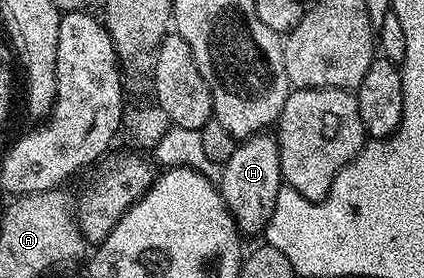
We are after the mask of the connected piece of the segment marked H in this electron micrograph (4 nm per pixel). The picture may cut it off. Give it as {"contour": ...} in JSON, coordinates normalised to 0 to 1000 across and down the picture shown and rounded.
{"contour":[[[618,478],[566,504],[519,615],[517,683],[561,831],[578,853],[613,849],[639,795],[639,766],[649,766],[649,723],[667,669],[651,482]]]}

